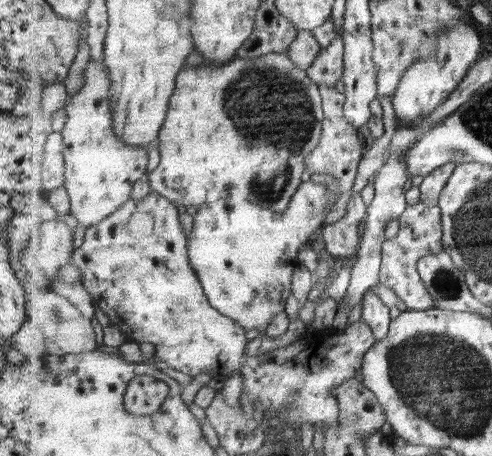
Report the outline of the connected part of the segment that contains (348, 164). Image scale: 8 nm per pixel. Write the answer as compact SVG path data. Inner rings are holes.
M325 84L320 85L320 94L324 102L324 121L322 126L322 137L320 144L313 149L313 152L306 158L307 172L310 174L329 174L339 180L336 190L351 191L355 186L359 174L360 162L364 157L364 148L359 140L358 126L348 122L346 117L345 92L337 92L335 87Z

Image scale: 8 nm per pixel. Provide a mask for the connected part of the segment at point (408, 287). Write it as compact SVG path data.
M418 202L415 205L409 205L400 216L399 221L400 227L396 236L393 239L387 239L382 246L383 260L380 283L395 290L397 296L407 304L409 311L433 309L435 308L435 300L423 284L418 272L418 262L424 256L444 251L442 208L439 205L429 206Z

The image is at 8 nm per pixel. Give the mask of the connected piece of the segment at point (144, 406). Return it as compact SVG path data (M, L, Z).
M149 375L135 377L128 384L125 409L139 417L149 417L161 409L169 393L168 382Z

